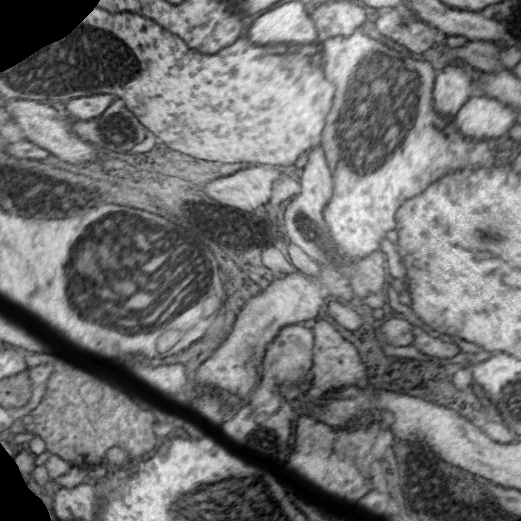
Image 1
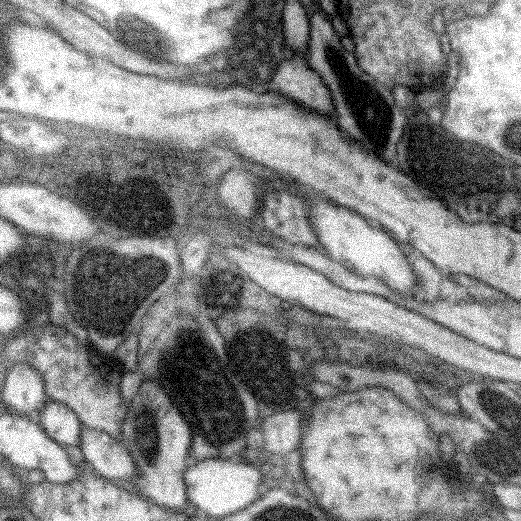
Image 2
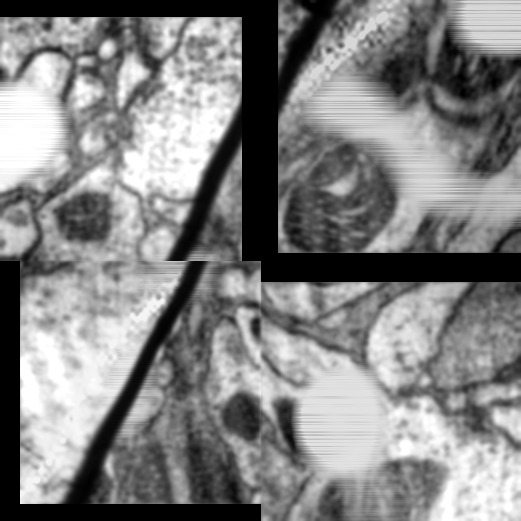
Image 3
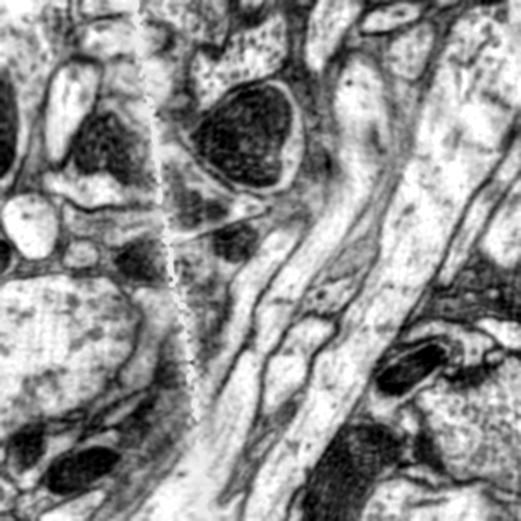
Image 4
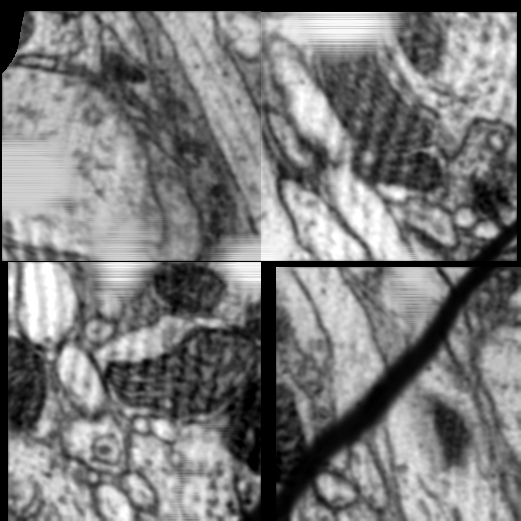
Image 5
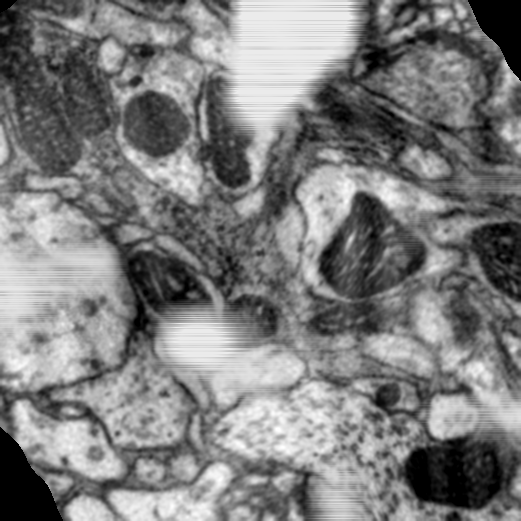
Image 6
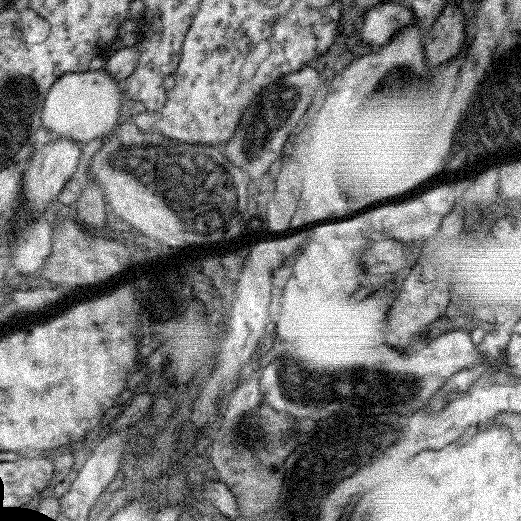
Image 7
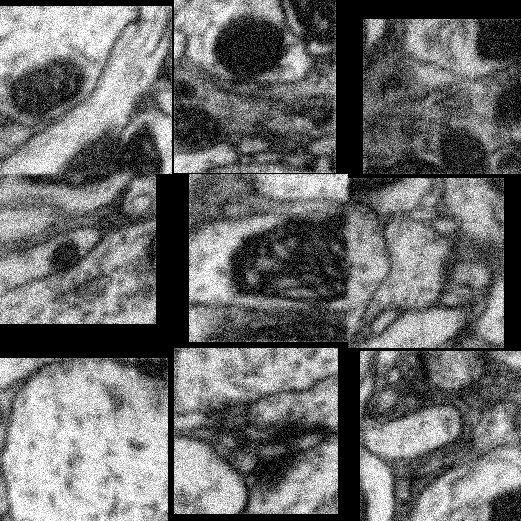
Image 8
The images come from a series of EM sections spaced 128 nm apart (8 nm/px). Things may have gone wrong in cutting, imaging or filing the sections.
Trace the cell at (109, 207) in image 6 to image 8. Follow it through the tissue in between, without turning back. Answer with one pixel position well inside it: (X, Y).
(249, 146)

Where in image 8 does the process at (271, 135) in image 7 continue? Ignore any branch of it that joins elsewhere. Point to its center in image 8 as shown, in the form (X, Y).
(61, 253)

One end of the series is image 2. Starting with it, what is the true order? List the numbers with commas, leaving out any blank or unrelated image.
2, 4, 5, 7, 8, 6, 3, 1

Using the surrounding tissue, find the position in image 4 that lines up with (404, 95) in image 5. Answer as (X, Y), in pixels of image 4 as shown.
(385, 475)

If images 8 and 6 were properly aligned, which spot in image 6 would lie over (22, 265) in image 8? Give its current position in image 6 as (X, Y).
(348, 378)

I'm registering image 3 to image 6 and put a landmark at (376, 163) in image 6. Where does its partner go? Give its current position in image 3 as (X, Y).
(372, 294)

